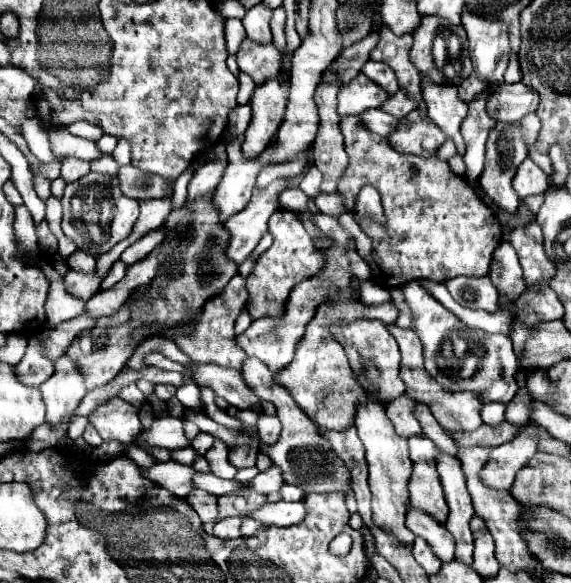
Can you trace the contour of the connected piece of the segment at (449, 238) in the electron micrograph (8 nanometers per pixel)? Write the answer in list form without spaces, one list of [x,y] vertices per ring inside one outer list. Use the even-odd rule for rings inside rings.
[[[347,116],[341,120],[341,134],[345,138],[345,150],[349,156],[349,166],[339,178],[339,192],[343,194],[343,202],[347,202],[347,210],[355,210],[355,198],[365,184],[371,184],[379,190],[383,198],[383,212],[387,214],[387,226],[379,226],[379,222],[359,222],[361,230],[371,238],[371,254],[367,256],[367,264],[373,270],[371,278],[379,280],[383,288],[405,286],[411,280],[431,280],[445,282],[455,276],[487,276],[493,260],[495,248],[501,244],[503,232],[499,220],[493,216],[491,208],[485,206],[475,194],[475,190],[455,172],[451,172],[449,164],[439,160],[437,156],[419,158],[411,154],[395,152],[385,138],[371,134],[357,116]]]

